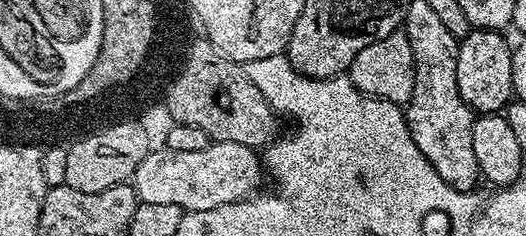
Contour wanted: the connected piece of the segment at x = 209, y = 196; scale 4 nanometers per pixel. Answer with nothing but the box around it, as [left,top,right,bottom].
[134,141,266,211]

